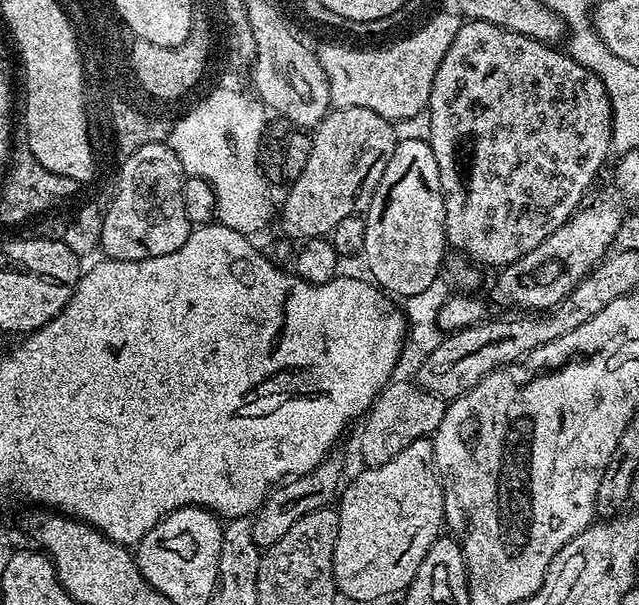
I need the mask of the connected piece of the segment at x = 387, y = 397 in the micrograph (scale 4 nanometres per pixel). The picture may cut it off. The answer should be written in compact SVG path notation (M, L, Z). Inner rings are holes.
M391 381L387 383L364 416L361 424L362 436L358 443L362 446L362 459L366 467L379 467L384 461L392 461L396 453L408 449L412 441L433 436L434 430L444 421L448 403L436 393L426 391L417 382L398 383Z

